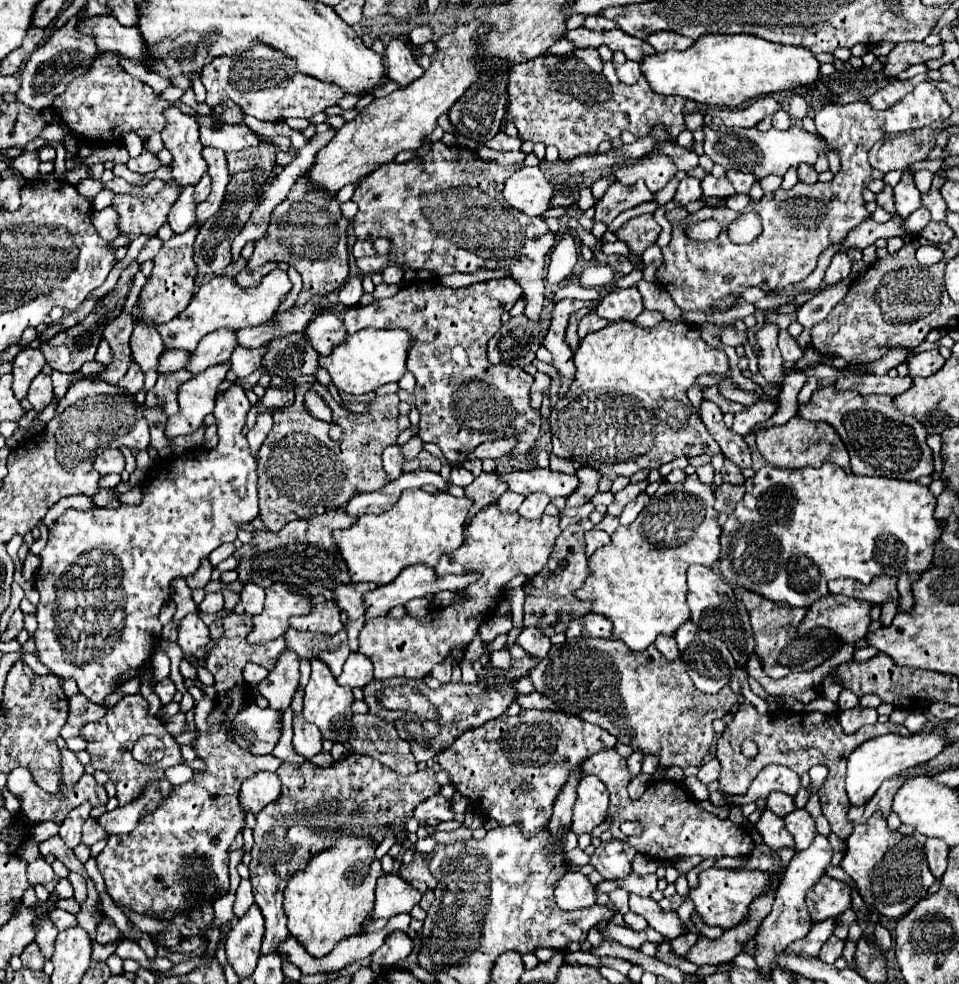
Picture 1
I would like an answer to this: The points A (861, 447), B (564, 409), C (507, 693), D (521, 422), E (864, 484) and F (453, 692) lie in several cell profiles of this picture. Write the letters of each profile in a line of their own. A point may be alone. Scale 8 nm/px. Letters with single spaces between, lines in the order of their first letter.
A
B
C F
D
E

